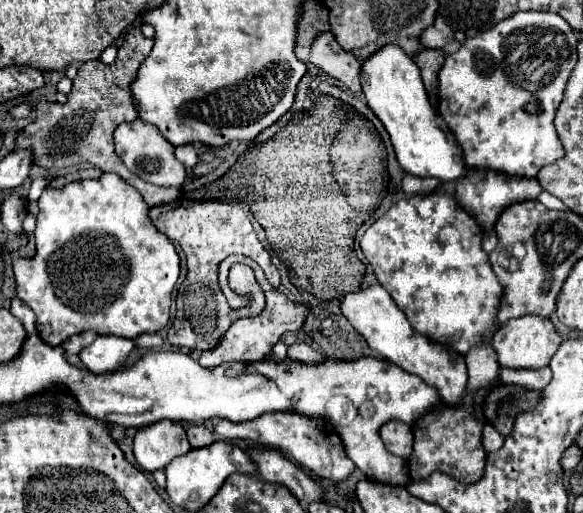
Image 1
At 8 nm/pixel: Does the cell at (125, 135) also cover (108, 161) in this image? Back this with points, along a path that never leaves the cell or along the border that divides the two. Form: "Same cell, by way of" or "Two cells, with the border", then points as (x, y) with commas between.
Two cells, with the border (138, 118), (133, 122), (122, 122), (116, 128), (113, 135), (116, 154), (122, 159), (126, 168), (144, 182), (161, 187), (182, 188)

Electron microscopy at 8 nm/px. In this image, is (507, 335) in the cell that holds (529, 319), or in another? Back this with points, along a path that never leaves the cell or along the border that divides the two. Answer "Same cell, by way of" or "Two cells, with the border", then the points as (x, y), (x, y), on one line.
Same cell, by way of (520, 331)

